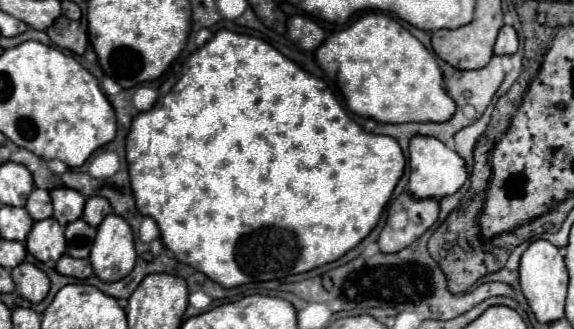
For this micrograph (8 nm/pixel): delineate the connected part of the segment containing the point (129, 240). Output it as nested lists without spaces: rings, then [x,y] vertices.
[[[109,214],[97,228],[97,244],[93,244],[89,262],[93,272],[103,282],[117,282],[125,278],[135,266],[135,242],[131,226],[125,218]]]

